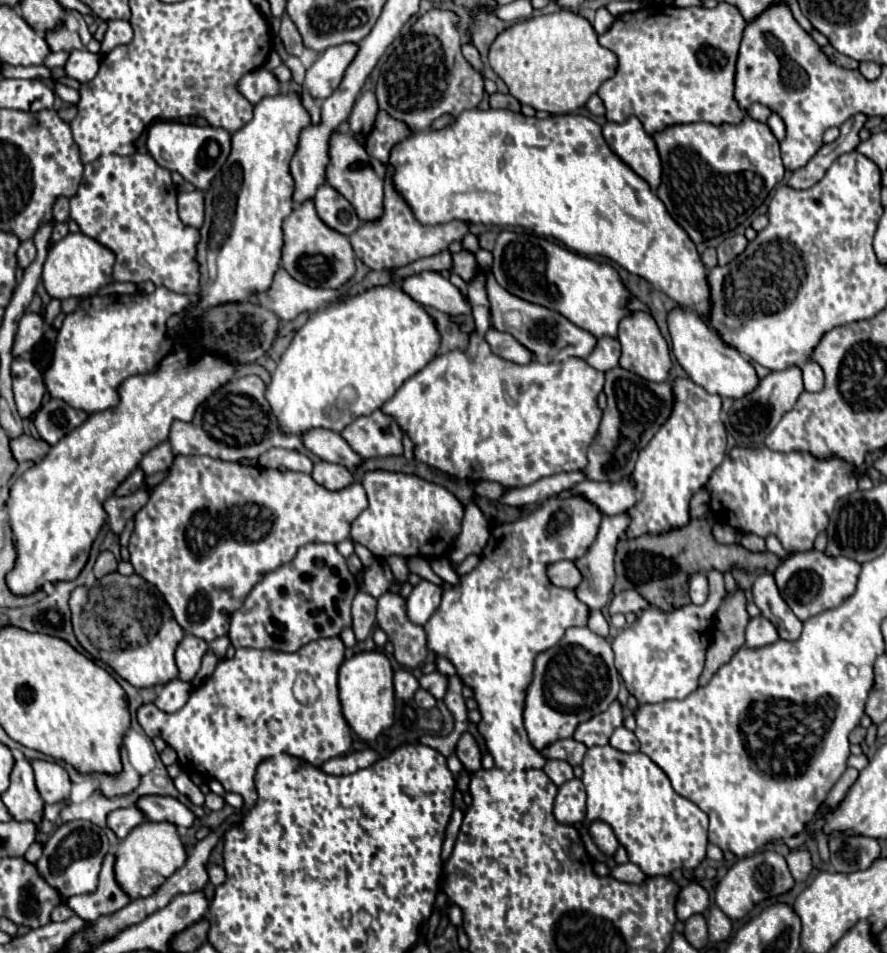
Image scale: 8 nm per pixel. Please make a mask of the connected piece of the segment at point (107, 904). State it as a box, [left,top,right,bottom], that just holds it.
[68,855,130,921]

